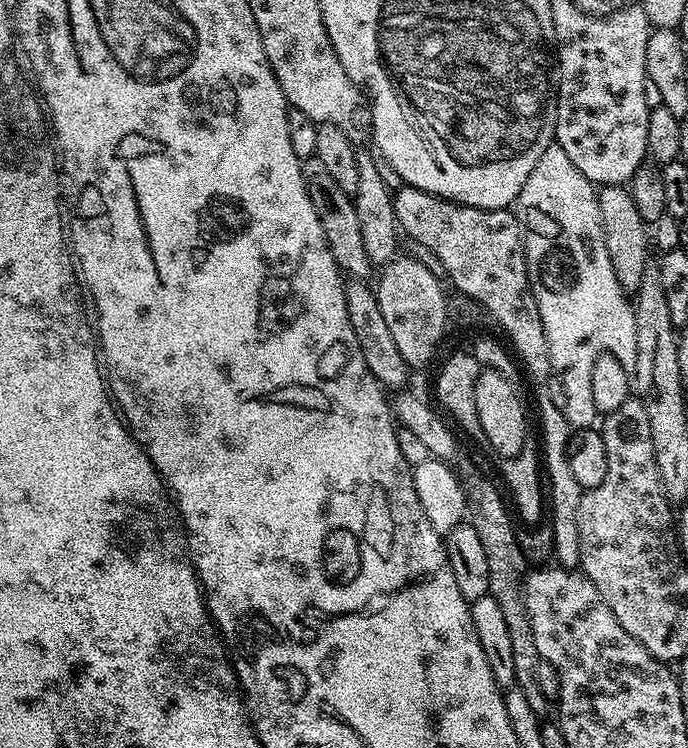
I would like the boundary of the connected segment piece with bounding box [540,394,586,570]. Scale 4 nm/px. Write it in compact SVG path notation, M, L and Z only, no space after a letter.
M548 395L540 396L540 436L544 439L542 448L542 468L546 473L546 500L550 505L550 519L554 530L554 560L557 565L569 570L575 569L580 562L580 539L578 538L578 506L586 489L574 478L570 470L570 443L568 444L570 425L564 417L563 408L556 408Z

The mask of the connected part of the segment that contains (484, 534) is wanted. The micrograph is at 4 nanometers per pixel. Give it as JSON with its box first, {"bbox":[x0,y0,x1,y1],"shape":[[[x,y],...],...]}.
{"bbox":[442,443,550,718],"shape":[[[457,443],[453,447],[452,456],[442,459],[443,463],[451,469],[459,480],[459,486],[466,498],[467,510],[465,512],[467,521],[474,526],[474,530],[481,539],[482,547],[486,551],[486,562],[489,567],[490,586],[488,593],[497,602],[505,615],[506,628],[509,630],[510,646],[513,647],[515,685],[522,690],[522,694],[529,700],[529,705],[534,714],[541,718],[547,717],[550,702],[539,689],[537,670],[540,665],[540,655],[534,641],[534,632],[531,629],[529,614],[525,610],[523,598],[523,572],[525,565],[524,556],[516,540],[515,523],[511,513],[507,512],[502,498],[494,486],[474,464],[473,460],[464,452],[464,448]]]}

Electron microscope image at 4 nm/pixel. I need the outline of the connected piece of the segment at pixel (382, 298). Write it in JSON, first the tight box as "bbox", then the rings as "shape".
{"bbox":[374,255,449,370],"shape":[[[397,255],[396,259],[383,265],[380,281],[374,284],[378,306],[386,317],[386,327],[398,346],[398,354],[407,362],[409,369],[416,370],[432,360],[444,327],[449,327],[448,301],[440,280],[420,260],[412,256]]]}

